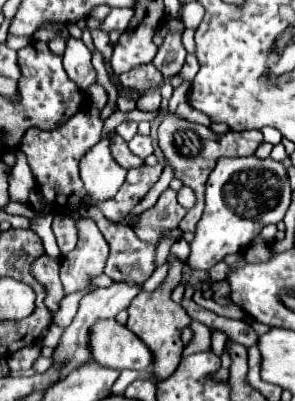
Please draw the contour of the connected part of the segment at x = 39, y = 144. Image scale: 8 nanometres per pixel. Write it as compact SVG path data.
M91 107L91 111L89 109L79 111L67 125L57 127L53 131L43 131L35 127L25 131L19 149L27 155L29 167L37 179L37 189L45 201L57 207L68 206L69 209L79 208L82 203L89 201L89 195L79 177L79 161L101 139L101 129L103 129L101 111Z

